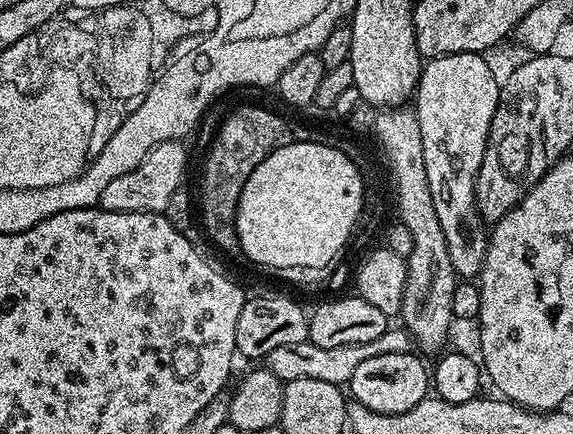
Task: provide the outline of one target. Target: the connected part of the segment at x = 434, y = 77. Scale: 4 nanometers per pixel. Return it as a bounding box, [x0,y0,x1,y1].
[413,51,501,277]

